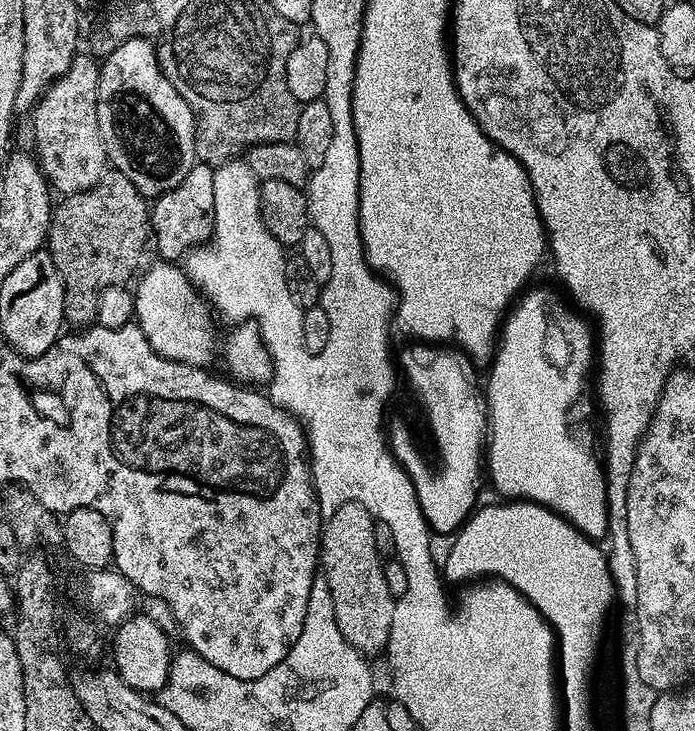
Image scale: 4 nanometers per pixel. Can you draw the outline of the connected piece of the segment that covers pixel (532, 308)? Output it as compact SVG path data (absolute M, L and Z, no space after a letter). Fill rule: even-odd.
M531 290L525 291L524 297L522 298L522 302L518 305L515 305L507 313L506 319L503 321L502 324L502 335L499 337L498 340L498 347L494 353L494 359L491 361L492 364L492 373L488 376L488 392L486 388L486 416L487 419L490 421L490 435L487 437L486 440L486 449L488 448L488 468L486 464L486 472L488 475L488 472L490 475L493 476L494 479L496 479L496 488L498 491L501 492L501 497L504 498L515 498L517 501L520 502L531 502L534 504L542 504L546 508L551 508L553 512L556 513L558 516L563 516L565 520L568 521L569 524L572 525L572 527L577 528L580 533L583 534L583 536L588 537L589 540L593 542L600 542L607 537L608 534L608 527L610 525L610 519L608 519L608 513L610 513L610 507L608 505L608 481L606 479L606 468L605 465L602 463L601 457L600 460L598 457L596 457L596 436L594 433L592 433L592 404L594 408L594 392L592 389L592 392L590 389L588 389L588 371L593 371L594 368L594 332L592 329L592 332L590 329L588 329L588 324L586 321L583 320L585 317L581 315L579 311L571 312L570 309L567 308L566 305L563 304L563 299L561 299L560 296L555 296L554 298L542 298L538 294L534 294Z

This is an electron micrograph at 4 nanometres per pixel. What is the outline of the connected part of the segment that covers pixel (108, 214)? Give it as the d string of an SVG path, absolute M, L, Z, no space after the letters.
M115 170L105 171L100 183L90 190L82 190L73 196L64 196L53 207L52 220L48 224L46 251L52 256L54 266L64 283L64 319L72 326L88 326L96 319L98 298L106 286L127 285L132 275L137 275L140 251L144 240L150 236L150 204L144 193L137 190L126 174Z

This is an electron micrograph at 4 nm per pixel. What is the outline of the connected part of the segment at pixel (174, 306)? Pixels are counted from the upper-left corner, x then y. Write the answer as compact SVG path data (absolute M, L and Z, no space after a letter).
M156 262L144 277L139 277L140 285L135 285L135 323L140 325L142 334L150 346L167 360L177 360L179 364L191 364L194 368L204 368L212 360L216 348L216 328L212 325L213 309L207 299L188 278L188 273L176 262Z

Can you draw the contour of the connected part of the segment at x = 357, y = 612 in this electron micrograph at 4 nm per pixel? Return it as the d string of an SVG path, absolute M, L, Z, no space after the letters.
M349 498L323 521L320 534L319 567L322 569L322 579L328 584L330 598L334 598L334 618L338 618L338 630L342 630L342 638L346 638L350 646L354 646L368 658L389 647L392 639L390 622L394 622L396 605L390 594L390 586L386 586L386 574L382 558L378 555L378 546L374 546L375 525L376 520L373 513L368 511L367 504L359 504Z

